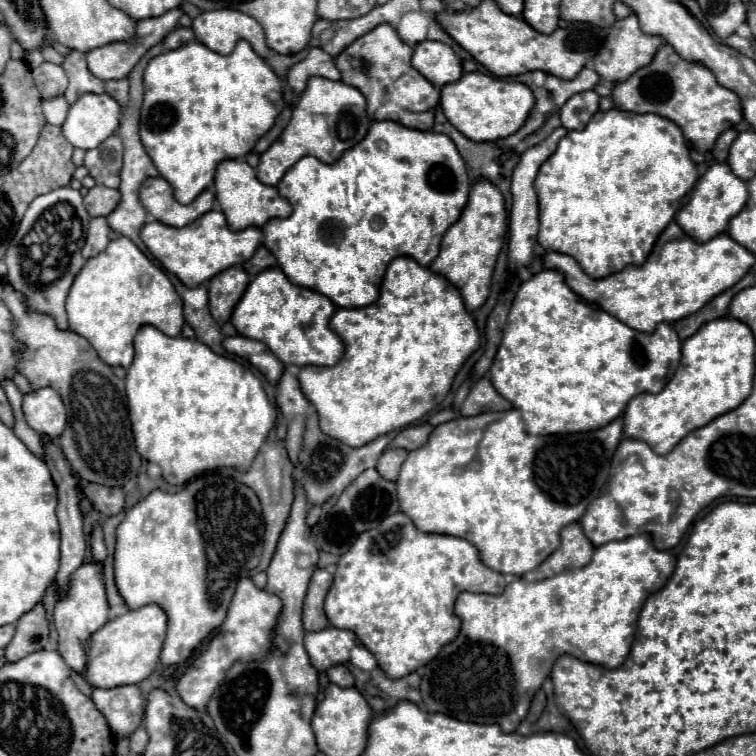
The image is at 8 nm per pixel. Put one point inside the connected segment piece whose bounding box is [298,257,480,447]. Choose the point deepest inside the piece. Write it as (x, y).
(402, 352)

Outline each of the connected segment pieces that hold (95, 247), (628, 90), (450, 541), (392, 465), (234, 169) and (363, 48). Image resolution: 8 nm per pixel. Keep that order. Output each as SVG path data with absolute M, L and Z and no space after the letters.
M94 217L94 219L90 219L86 243L84 243L84 249L82 249L84 259L90 259L92 255L98 255L100 251L104 251L104 247L110 241L108 233L110 233L110 227L106 223L106 217Z
M666 43L658 49L648 67L642 67L630 79L618 83L612 97L614 103L624 111L656 113L660 117L668 117L682 129L684 139L702 153L714 147L722 131L736 127L742 121L740 97L734 91L718 85L710 69L700 63L684 61Z
M398 511L394 515L388 515L380 527L364 531L354 541L350 551L340 557L338 569L334 573L334 583L324 603L324 611L334 627L348 629L358 635L362 645L378 659L378 665L384 667L384 673L388 677L400 679L430 663L438 655L440 647L456 639L460 631L460 619L454 615L454 603L460 591L500 595L504 587L504 575L480 561L480 551L476 545L462 537L422 533L414 527L408 515Z
M404 449L386 451L386 453L378 459L376 471L378 471L384 479L388 479L388 481L396 481L398 471L400 471L400 467L402 467L402 463L404 463L404 459L406 459L406 455L408 455L408 451L404 451Z
M228 159L222 161L216 169L216 179L214 179L214 187L216 187L216 201L220 211L226 215L228 225L234 231L246 229L246 227L262 227L268 219L272 217L284 217L292 213L292 205L280 197L278 189L272 185L264 185L258 181L256 171L244 161L244 159Z
M382 23L348 45L336 57L336 67L342 73L342 81L356 87L366 97L370 119L388 119L410 129L428 131L434 125L434 111L440 99L440 91L412 67L410 59L412 47L408 47L398 37L392 25Z

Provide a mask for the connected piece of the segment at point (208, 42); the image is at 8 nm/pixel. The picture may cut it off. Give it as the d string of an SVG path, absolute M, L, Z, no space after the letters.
M236 9L204 11L192 21L192 31L200 43L220 55L232 53L240 39L248 39L260 57L266 57L270 53L260 23Z

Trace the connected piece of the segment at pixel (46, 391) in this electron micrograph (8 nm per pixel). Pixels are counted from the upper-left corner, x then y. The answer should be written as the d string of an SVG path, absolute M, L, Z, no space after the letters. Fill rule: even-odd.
M42 387L24 395L22 411L26 423L40 435L56 435L66 427L66 407L52 387Z

